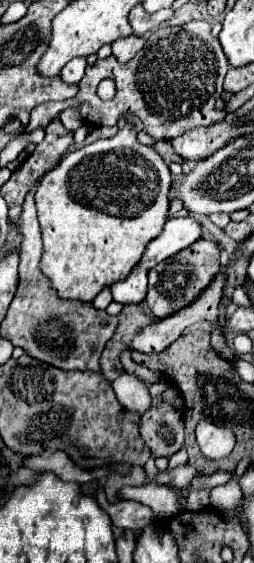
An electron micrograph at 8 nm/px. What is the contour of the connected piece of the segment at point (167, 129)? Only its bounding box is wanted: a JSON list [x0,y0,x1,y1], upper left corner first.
[26,21,230,139]

